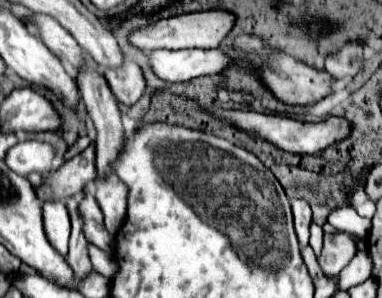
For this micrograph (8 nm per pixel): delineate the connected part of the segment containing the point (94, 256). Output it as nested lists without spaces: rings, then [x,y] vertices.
[[[89,244],[89,256],[91,256],[93,268],[99,270],[99,274],[103,274],[103,276],[107,276],[107,278],[113,278],[113,276],[115,276],[117,264],[115,264],[113,254],[103,252],[103,250],[99,250],[97,246],[91,246],[91,244]]]

